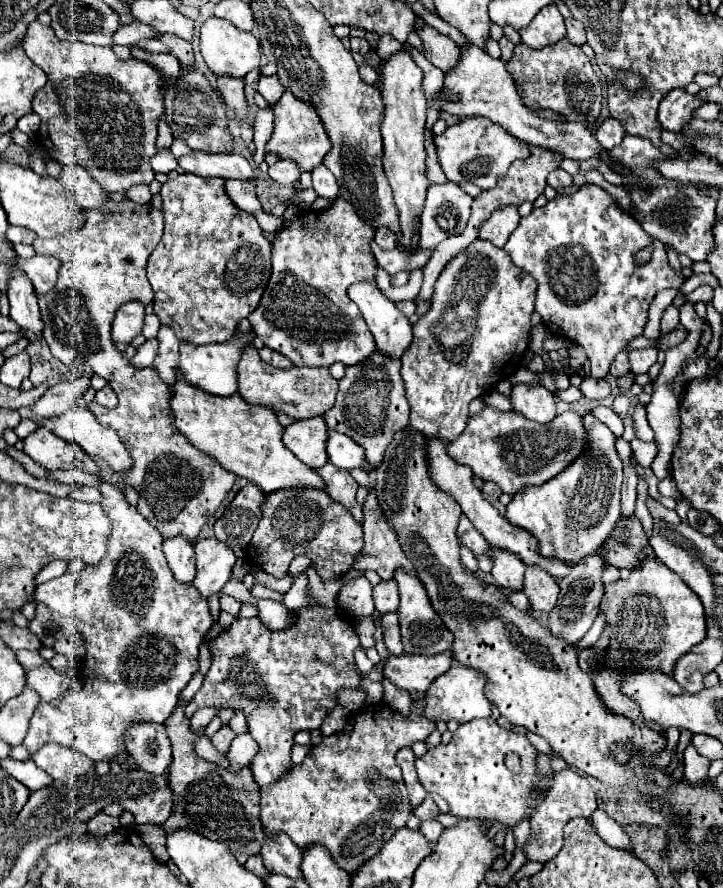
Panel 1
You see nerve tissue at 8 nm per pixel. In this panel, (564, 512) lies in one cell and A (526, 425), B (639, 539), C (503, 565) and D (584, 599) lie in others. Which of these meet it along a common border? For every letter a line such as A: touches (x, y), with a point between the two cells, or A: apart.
A: touches (567, 466)
B: touches (609, 534)
C: apart
D: touches (585, 557)

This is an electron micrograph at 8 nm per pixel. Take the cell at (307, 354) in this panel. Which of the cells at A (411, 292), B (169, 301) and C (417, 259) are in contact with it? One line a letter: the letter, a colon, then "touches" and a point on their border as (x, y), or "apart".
A: touches (376, 272)
B: touches (267, 282)
C: touches (373, 253)

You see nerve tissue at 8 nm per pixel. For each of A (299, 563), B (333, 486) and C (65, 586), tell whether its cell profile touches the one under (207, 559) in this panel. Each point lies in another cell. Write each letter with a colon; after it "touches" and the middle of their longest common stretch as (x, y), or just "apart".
A: apart
B: apart
C: touches (200, 591)

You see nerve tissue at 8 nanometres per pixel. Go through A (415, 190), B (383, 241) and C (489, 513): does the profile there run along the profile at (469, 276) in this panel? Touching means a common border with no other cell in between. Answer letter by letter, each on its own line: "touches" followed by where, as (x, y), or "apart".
A: apart
B: apart
C: touches (438, 438)

